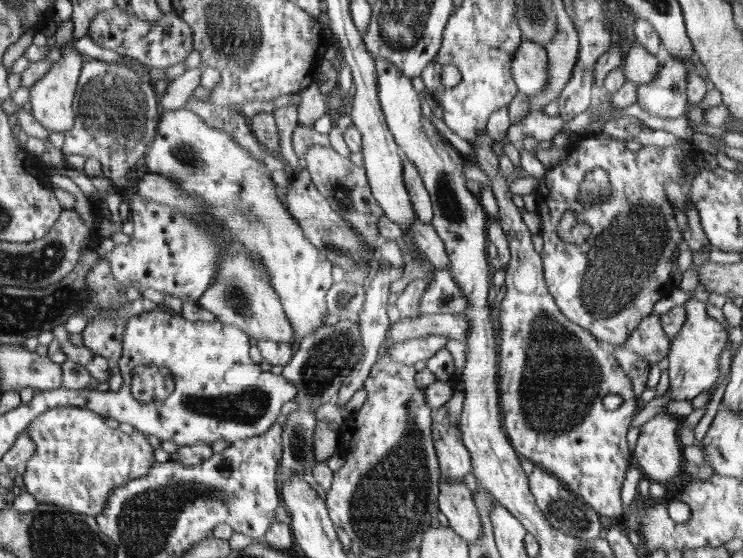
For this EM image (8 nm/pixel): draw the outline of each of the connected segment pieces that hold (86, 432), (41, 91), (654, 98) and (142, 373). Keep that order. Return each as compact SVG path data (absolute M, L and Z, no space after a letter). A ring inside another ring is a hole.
M67 406L49 410L32 420L27 429L35 442L36 452L26 461L25 471L19 478L42 508L54 505L96 518L107 509L112 490L119 489L120 485L126 485L135 478L148 476L154 468L152 464L156 462L154 450L144 436L132 438L128 433L120 432L120 428L114 430L106 426L104 415L87 408Z
M68 44L59 50L62 53L62 59L52 64L52 69L30 89L31 113L49 133L66 133L74 128L75 116L72 103L76 96L77 82L83 70L82 56L74 49L74 46Z
M671 57L659 69L654 82L637 88L637 103L652 116L684 116L686 107L690 105L686 93L686 77L694 70L694 66L688 61Z
M155 361L146 362L133 370L131 393L134 398L146 404L150 401L163 401L175 390L173 373Z

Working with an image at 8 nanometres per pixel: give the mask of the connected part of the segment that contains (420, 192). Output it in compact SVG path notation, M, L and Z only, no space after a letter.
M403 160L403 181L412 201L417 220L424 224L431 224L433 219L433 204L430 193L424 186L424 181L410 160Z

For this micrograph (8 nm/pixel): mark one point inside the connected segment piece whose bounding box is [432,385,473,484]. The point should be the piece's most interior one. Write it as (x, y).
(455, 461)

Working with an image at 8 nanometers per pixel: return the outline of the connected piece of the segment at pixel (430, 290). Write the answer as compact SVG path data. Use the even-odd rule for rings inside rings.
M437 269L430 283L421 287L419 316L423 314L464 313L467 298L449 269Z

